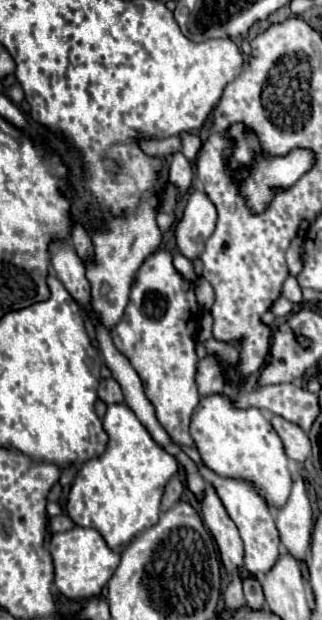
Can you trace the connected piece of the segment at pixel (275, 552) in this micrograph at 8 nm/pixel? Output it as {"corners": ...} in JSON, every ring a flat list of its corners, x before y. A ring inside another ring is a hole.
{"corners":[[181,447,181,451,187,453,187,457,191,457,191,461,197,465,201,477,209,485,215,487,215,491,221,497,221,501,223,501,229,517,235,521,235,525,237,525,237,529,241,533,241,539,245,543,245,569,251,575,263,575,263,573,267,573,273,567,273,563,277,561,277,557,281,555,281,543,279,543,279,533,277,533,277,527,275,527,275,521,273,521,271,507,265,501,265,497,255,489,255,485,251,485,251,481,221,477,215,471,207,469,203,465,201,457,199,457,197,447]]}

